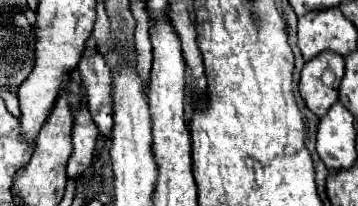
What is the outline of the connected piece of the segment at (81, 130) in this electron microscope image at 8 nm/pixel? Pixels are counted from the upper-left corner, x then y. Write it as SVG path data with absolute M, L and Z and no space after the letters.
M88 109L78 111L76 117L74 117L74 121L76 121L74 131L72 131L74 153L68 159L66 171L70 173L70 179L78 181L78 179L82 179L84 171L92 165L98 131L96 131L96 123L92 123L92 117L88 115Z

